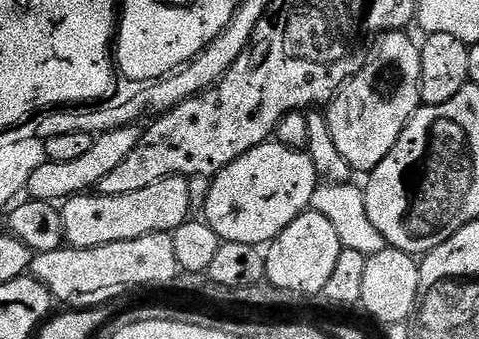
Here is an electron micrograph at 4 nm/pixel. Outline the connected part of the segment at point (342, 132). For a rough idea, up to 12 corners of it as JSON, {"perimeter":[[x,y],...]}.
{"perimeter":[[389,31],[326,108],[352,172],[370,173],[413,113],[421,47]]}

